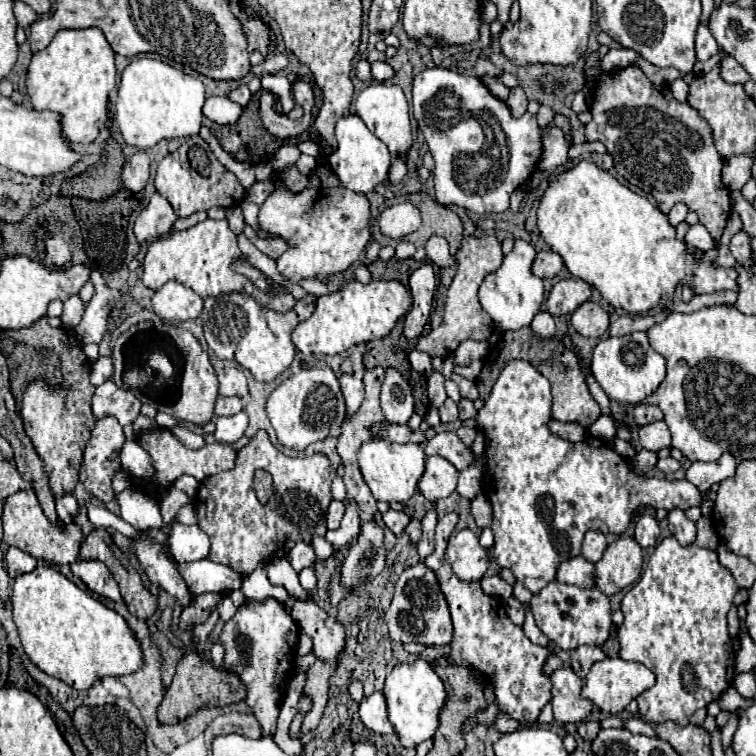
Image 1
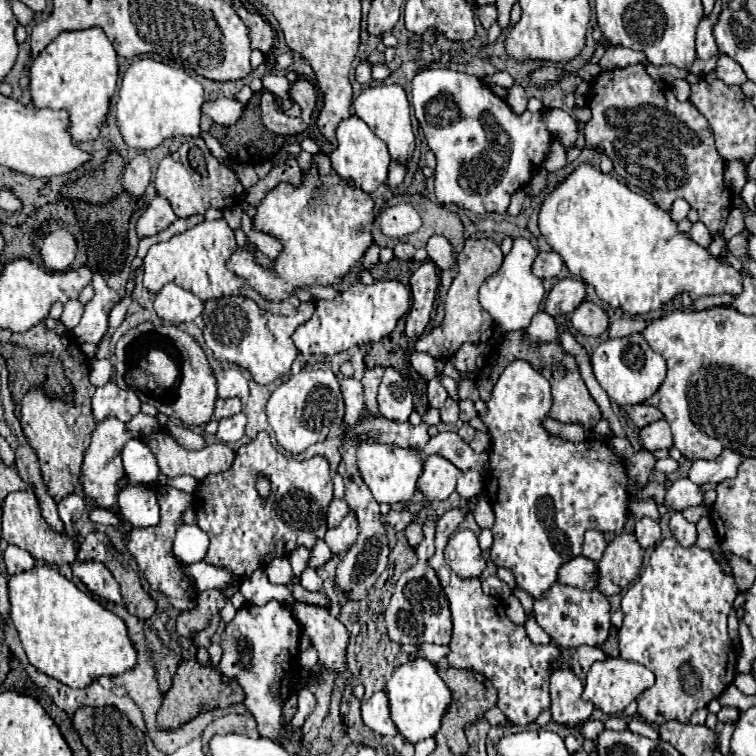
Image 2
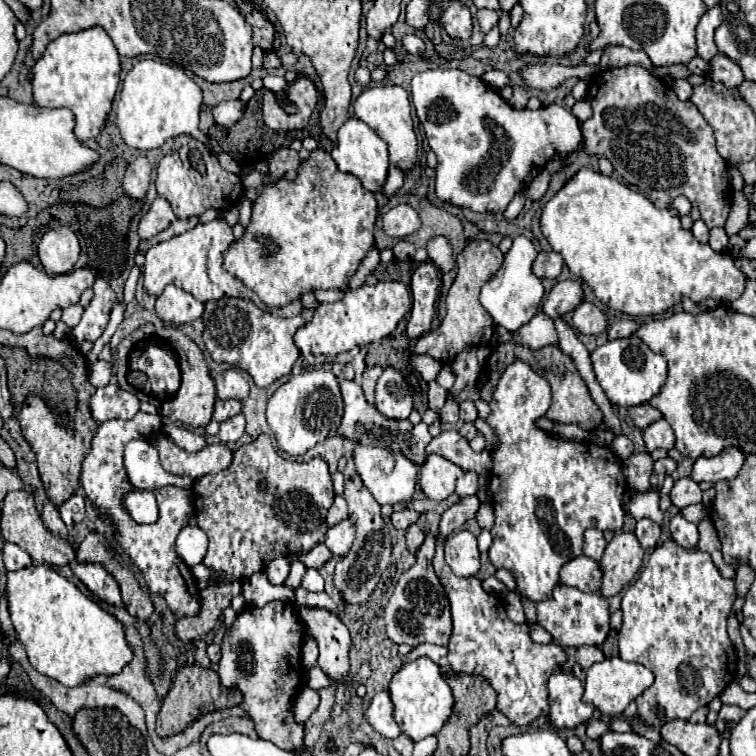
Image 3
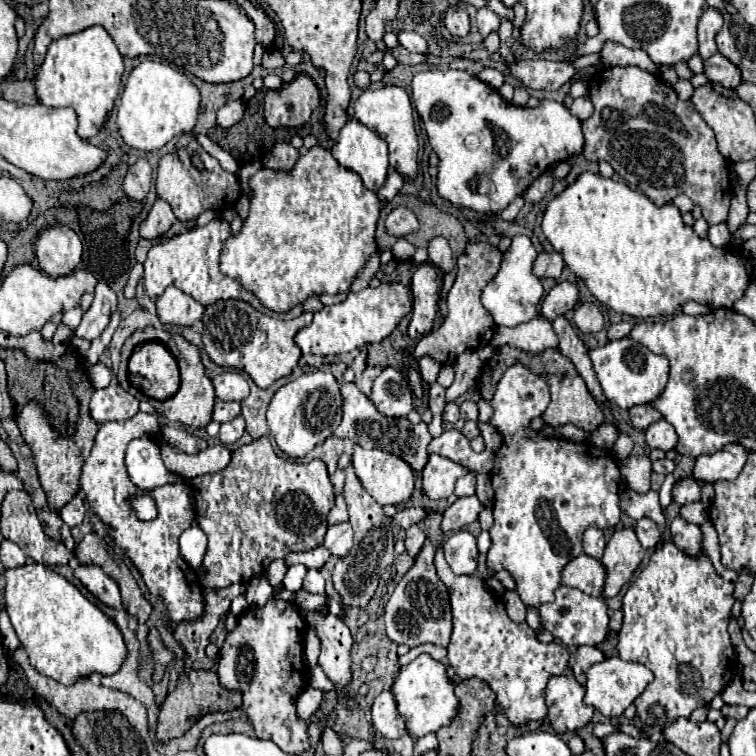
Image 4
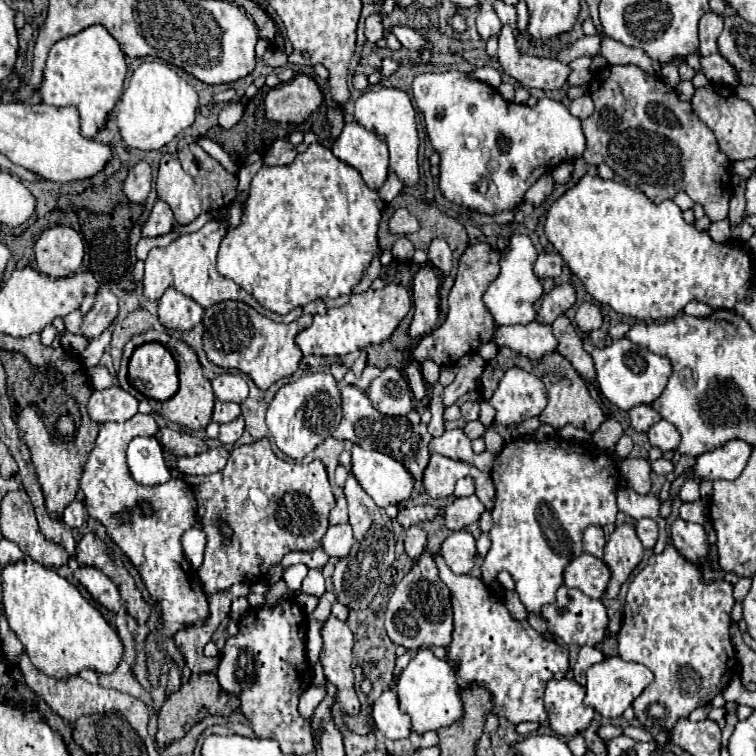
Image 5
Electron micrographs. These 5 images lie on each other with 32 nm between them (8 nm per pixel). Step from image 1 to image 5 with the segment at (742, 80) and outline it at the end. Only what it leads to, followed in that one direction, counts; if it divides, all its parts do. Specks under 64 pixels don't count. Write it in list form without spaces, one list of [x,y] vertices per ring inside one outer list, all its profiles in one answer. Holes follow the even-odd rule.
[[[712,54],[708,58],[700,60],[702,64],[702,72],[706,74],[706,78],[714,84],[722,84],[728,88],[736,88],[738,86],[738,72],[736,68],[732,68],[732,64],[722,58],[720,54]]]

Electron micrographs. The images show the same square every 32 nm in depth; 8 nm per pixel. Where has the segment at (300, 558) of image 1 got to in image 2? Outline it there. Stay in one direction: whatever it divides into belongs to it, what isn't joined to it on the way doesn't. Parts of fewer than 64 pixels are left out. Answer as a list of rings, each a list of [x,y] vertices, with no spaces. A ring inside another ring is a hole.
[[[298,546],[298,548],[294,548],[294,550],[290,552],[288,560],[290,560],[290,564],[292,564],[292,570],[294,570],[296,578],[298,578],[298,576],[302,574],[302,570],[308,566],[310,556],[312,556],[312,550],[306,548],[306,546]]]

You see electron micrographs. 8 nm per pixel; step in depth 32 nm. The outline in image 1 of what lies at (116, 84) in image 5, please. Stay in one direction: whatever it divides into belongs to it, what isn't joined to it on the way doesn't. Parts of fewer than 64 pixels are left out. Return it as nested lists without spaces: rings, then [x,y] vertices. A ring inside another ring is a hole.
[[[62,28],[44,50],[32,54],[26,90],[34,110],[50,110],[62,116],[62,136],[70,144],[90,144],[106,126],[108,94],[114,86],[114,78],[114,50],[98,28]]]

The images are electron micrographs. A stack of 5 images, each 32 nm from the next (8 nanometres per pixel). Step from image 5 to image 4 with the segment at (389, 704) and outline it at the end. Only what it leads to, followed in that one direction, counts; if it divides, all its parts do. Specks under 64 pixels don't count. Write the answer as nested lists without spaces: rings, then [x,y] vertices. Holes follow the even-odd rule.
[[[392,692],[378,694],[370,708],[370,714],[372,714],[374,730],[382,734],[384,738],[400,738],[406,732],[404,720],[398,718],[396,702],[392,700]]]

